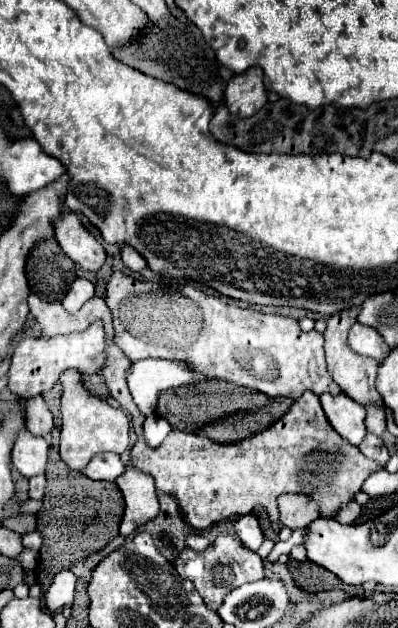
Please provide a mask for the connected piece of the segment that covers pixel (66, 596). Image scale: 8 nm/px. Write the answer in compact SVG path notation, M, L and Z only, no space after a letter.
M70 570L58 572L52 580L52 586L44 594L46 608L54 612L62 606L70 606L74 602L74 586L76 586L76 576Z

